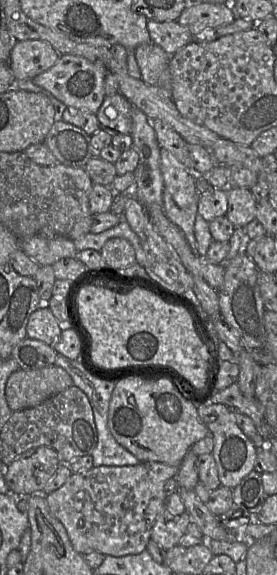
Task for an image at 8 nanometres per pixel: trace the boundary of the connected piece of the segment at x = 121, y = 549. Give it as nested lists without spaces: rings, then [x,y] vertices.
[[[159,462],[92,467],[72,473],[60,488],[44,496],[51,514],[64,526],[73,548],[81,555],[92,552],[114,557],[139,554],[146,549],[152,527],[165,510],[164,485],[167,480],[175,478],[178,469]]]

